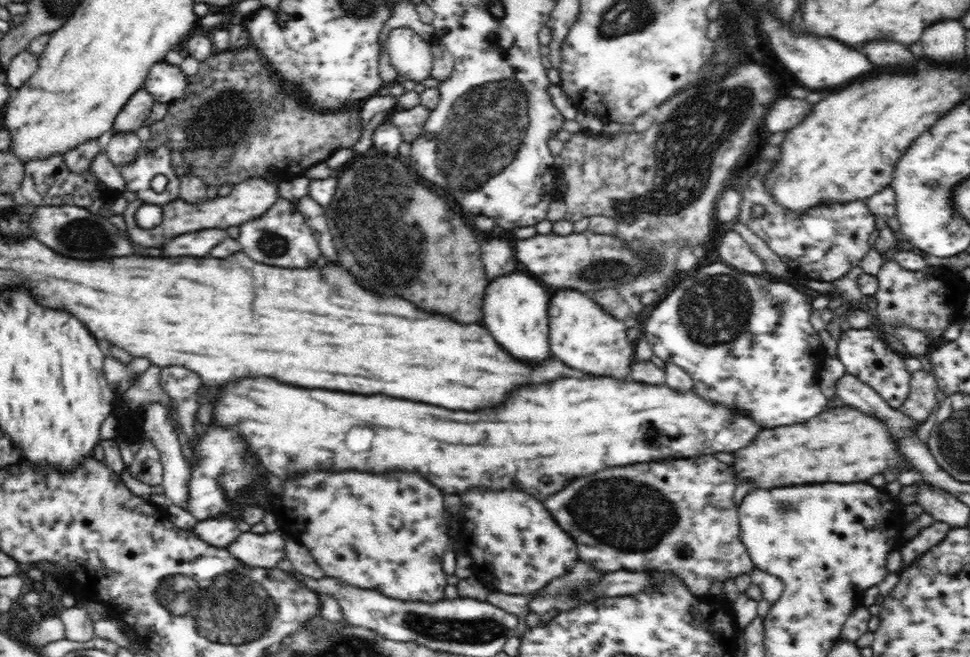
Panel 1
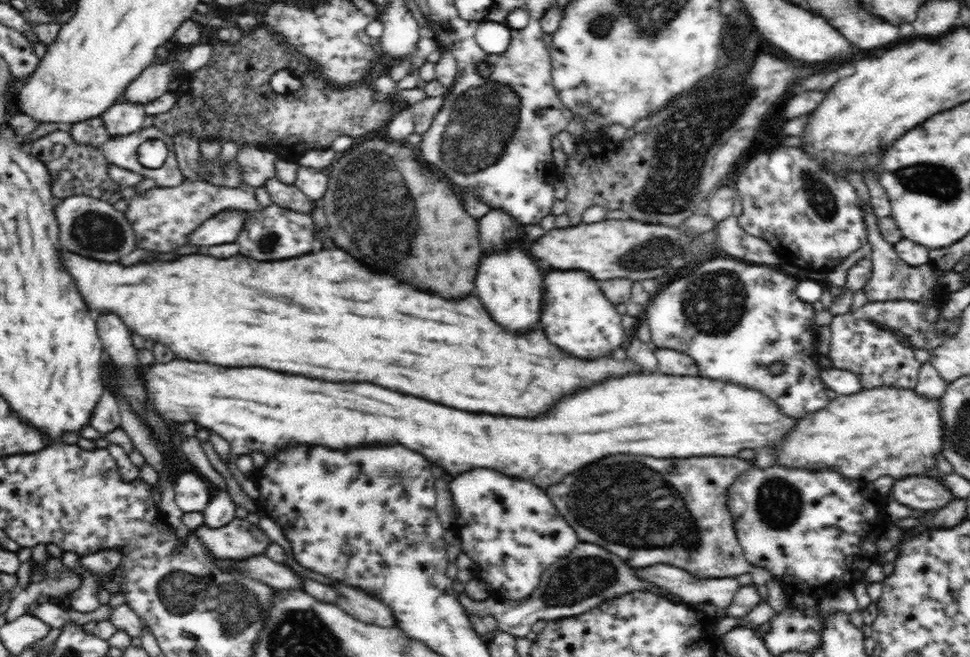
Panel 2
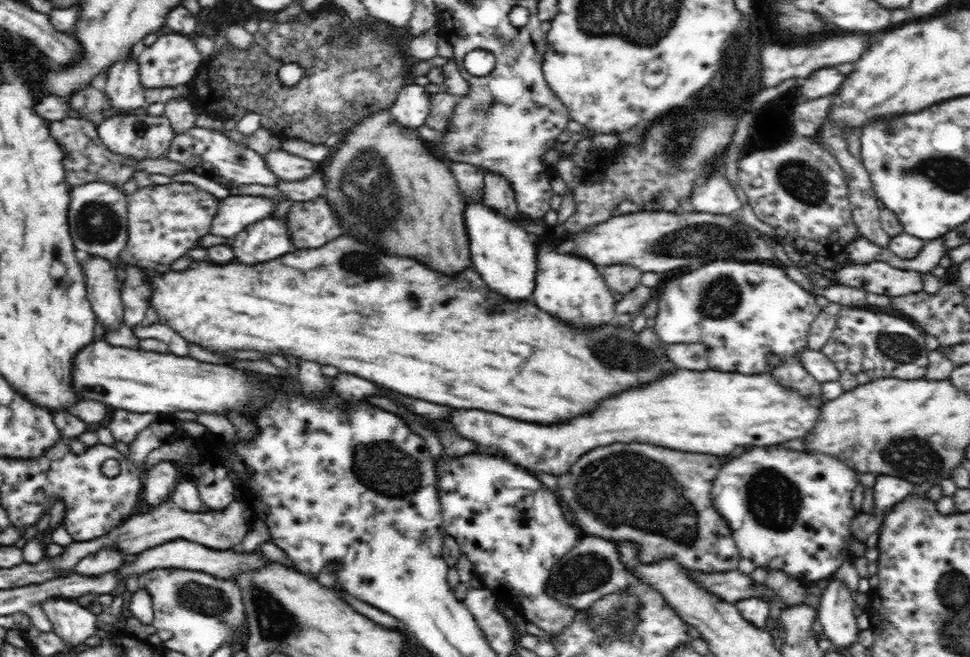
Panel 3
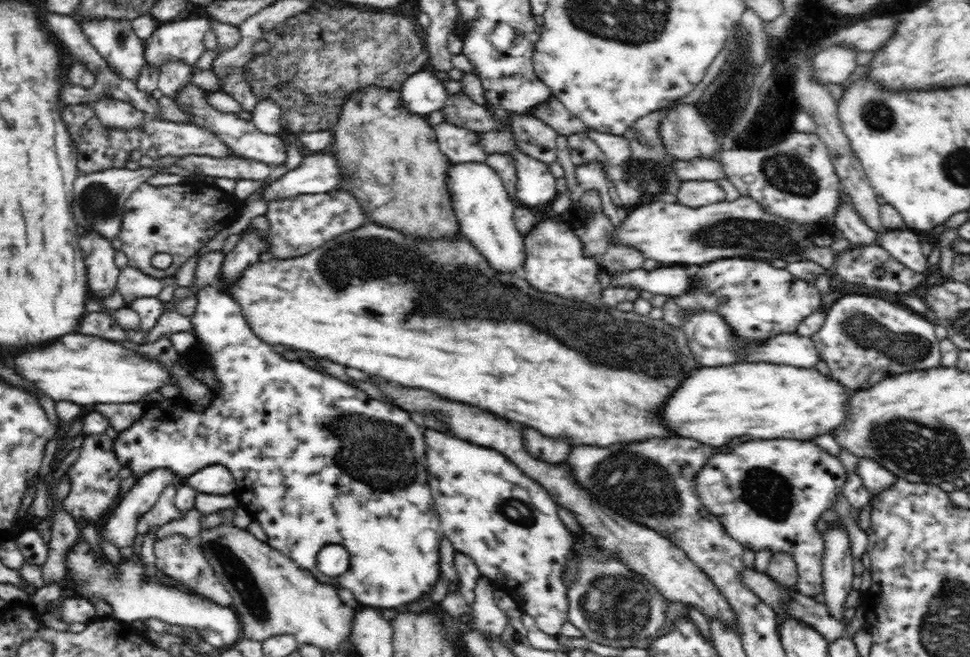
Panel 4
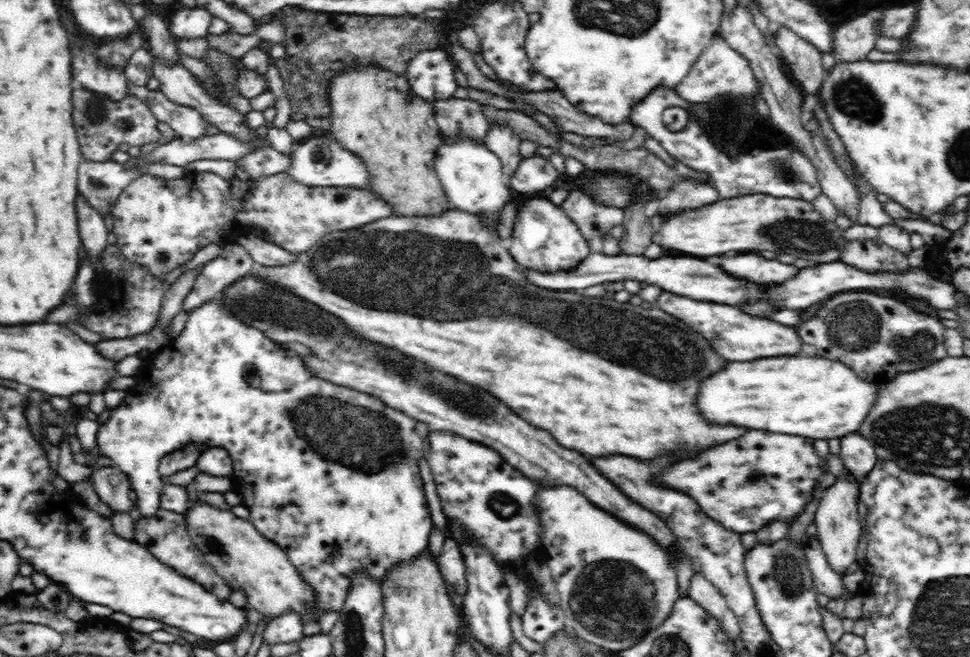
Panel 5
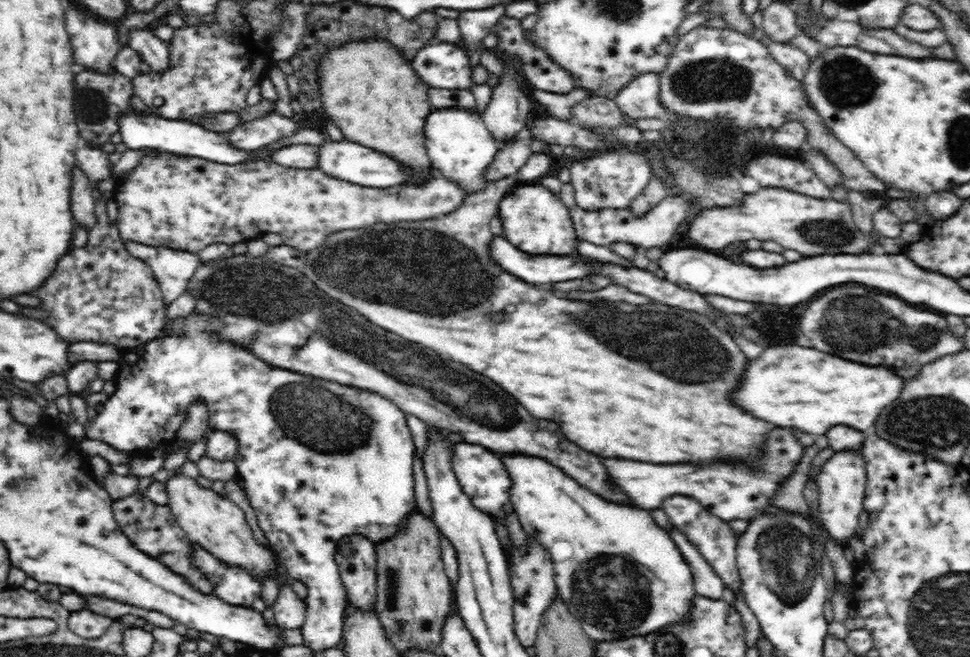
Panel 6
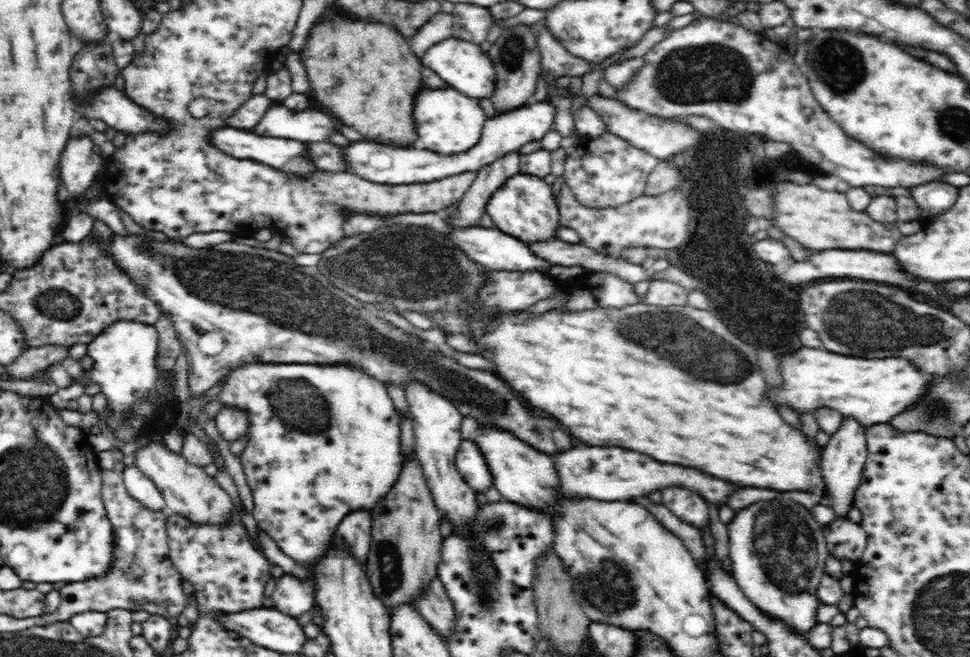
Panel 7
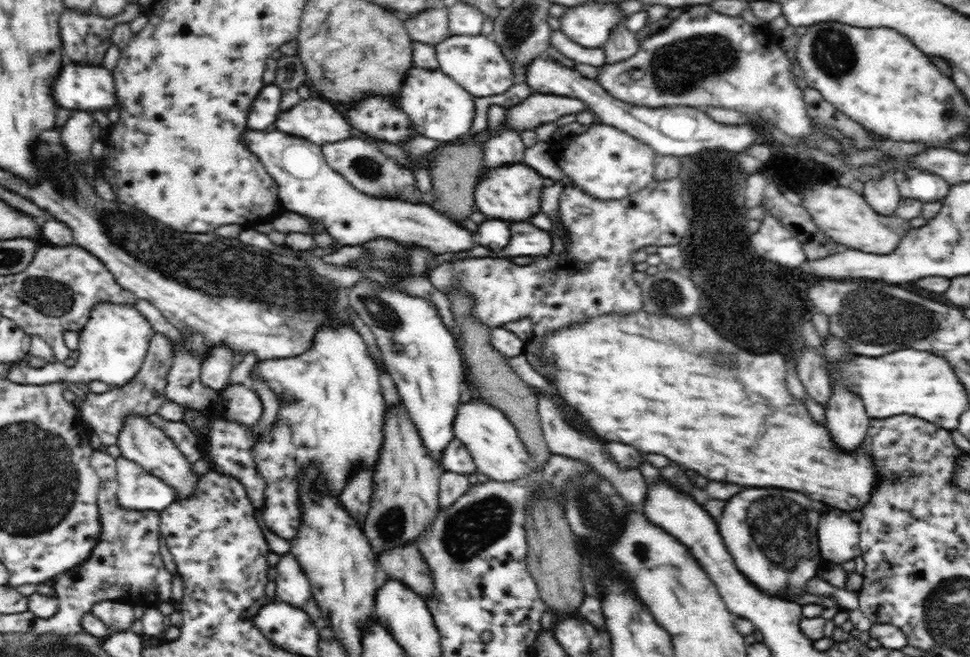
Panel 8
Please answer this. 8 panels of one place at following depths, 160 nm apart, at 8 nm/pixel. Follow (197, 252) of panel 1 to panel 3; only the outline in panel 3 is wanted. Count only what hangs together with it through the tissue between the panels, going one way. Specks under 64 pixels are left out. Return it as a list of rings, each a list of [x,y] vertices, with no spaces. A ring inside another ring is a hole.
[[[231,196],[220,199],[218,214],[212,222],[214,236],[229,240],[234,239],[249,225],[255,224],[264,217],[276,212],[277,200],[262,196]]]

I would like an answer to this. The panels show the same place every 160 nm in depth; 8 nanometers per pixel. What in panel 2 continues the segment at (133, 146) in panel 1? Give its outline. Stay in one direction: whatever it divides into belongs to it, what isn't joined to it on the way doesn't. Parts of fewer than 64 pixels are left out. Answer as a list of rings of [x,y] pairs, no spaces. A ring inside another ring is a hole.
[[[123,97],[118,98],[106,112],[102,114],[103,121],[110,137],[126,136],[138,132],[147,114],[144,104],[124,102]]]

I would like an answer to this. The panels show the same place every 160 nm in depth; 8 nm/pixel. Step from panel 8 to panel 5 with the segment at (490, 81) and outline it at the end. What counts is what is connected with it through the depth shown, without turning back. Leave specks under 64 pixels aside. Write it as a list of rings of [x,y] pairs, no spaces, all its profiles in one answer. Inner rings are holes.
[[[439,47],[418,52],[404,75],[410,82],[413,94],[431,103],[451,98],[462,83],[449,52]]]

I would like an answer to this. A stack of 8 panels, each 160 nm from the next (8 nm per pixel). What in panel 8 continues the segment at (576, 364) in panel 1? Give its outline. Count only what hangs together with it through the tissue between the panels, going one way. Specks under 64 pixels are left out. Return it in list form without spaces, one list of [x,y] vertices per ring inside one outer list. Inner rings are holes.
[[[523,162],[504,164],[498,168],[490,168],[482,182],[477,182],[474,188],[474,200],[477,211],[488,219],[500,220],[504,223],[530,222],[531,218],[541,212],[543,176]]]

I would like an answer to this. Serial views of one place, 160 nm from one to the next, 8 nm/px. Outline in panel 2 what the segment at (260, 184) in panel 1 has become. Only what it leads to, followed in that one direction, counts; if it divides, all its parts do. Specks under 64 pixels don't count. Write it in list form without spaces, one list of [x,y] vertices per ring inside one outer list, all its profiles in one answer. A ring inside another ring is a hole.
[[[186,179],[180,186],[153,187],[137,193],[129,200],[125,216],[134,230],[138,248],[150,252],[170,252],[184,246],[198,226],[223,211],[252,213],[260,209],[254,189],[245,183],[238,187],[223,187],[204,180],[192,182]]]

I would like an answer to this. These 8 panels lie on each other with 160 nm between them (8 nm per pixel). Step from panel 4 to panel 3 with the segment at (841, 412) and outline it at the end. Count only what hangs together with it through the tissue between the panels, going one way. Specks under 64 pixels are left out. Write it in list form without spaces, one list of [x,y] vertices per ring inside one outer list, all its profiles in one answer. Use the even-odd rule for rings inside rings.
[[[676,370],[674,374],[662,376],[660,380],[654,380],[650,384],[624,390],[624,394],[608,396],[604,398],[604,402],[598,404],[596,410],[562,424],[538,426],[530,422],[516,422],[500,414],[488,414],[484,410],[454,410],[450,416],[450,422],[462,438],[478,444],[478,450],[476,450],[478,454],[502,456],[508,462],[528,468],[532,472],[548,474],[554,470],[552,476],[566,474],[570,466],[586,452],[598,446],[608,446],[616,442],[624,442],[624,444],[642,442],[642,444],[654,444],[654,446],[664,446],[664,448],[682,450],[682,452],[728,456],[734,450],[734,446],[770,446],[770,444],[802,438],[816,424],[820,416],[822,400],[816,400],[816,398],[806,400],[792,390],[784,390],[778,386],[778,382],[774,382],[772,376],[772,374],[744,376],[744,374],[728,374],[728,372],[724,374],[716,370],[706,370],[706,372]]]

